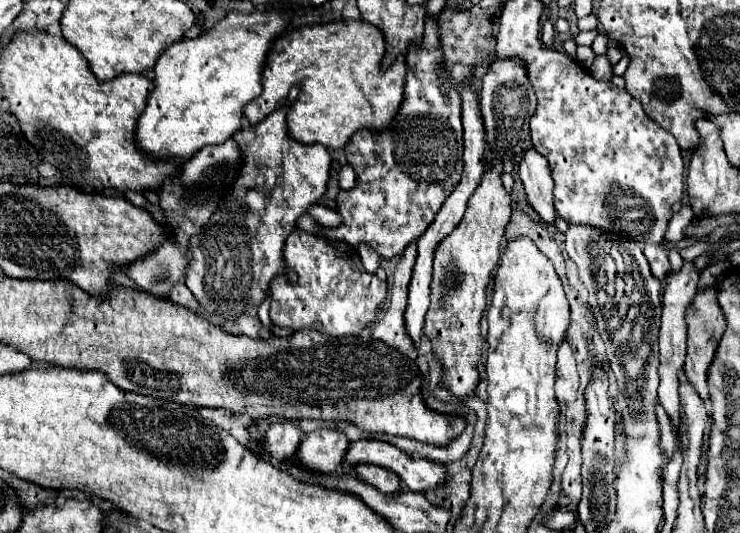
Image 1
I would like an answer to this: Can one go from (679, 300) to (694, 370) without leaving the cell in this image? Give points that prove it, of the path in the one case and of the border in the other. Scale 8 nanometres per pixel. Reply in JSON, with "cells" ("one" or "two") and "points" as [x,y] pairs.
{"cells":"two","points":[[682,377],[687,353],[685,314],[699,288]]}

